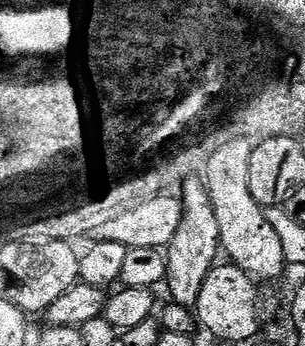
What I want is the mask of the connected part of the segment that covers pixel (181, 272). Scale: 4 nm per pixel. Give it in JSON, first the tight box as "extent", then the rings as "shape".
{"extent":[165,176,221,309],"shape":[[[189,176],[181,186],[183,213],[181,223],[174,232],[174,239],[167,248],[167,269],[165,287],[169,289],[170,300],[179,306],[193,309],[209,273],[218,260],[221,251],[219,243],[220,227],[217,224],[216,212],[207,195],[206,185],[200,176]]]}

